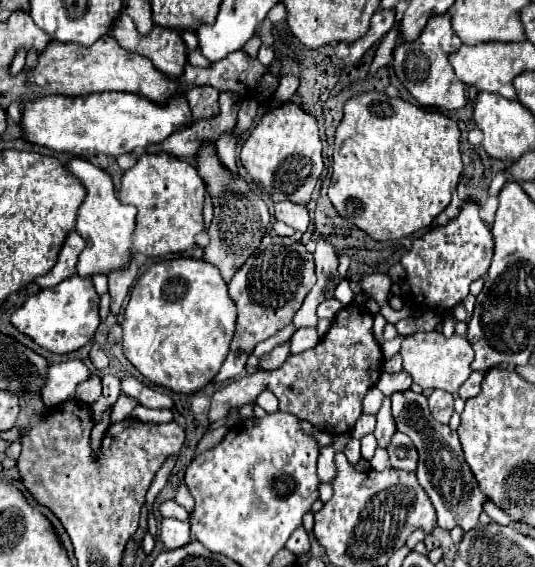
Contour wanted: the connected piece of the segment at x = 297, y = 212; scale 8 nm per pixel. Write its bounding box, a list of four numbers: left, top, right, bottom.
[274,202,310,233]

